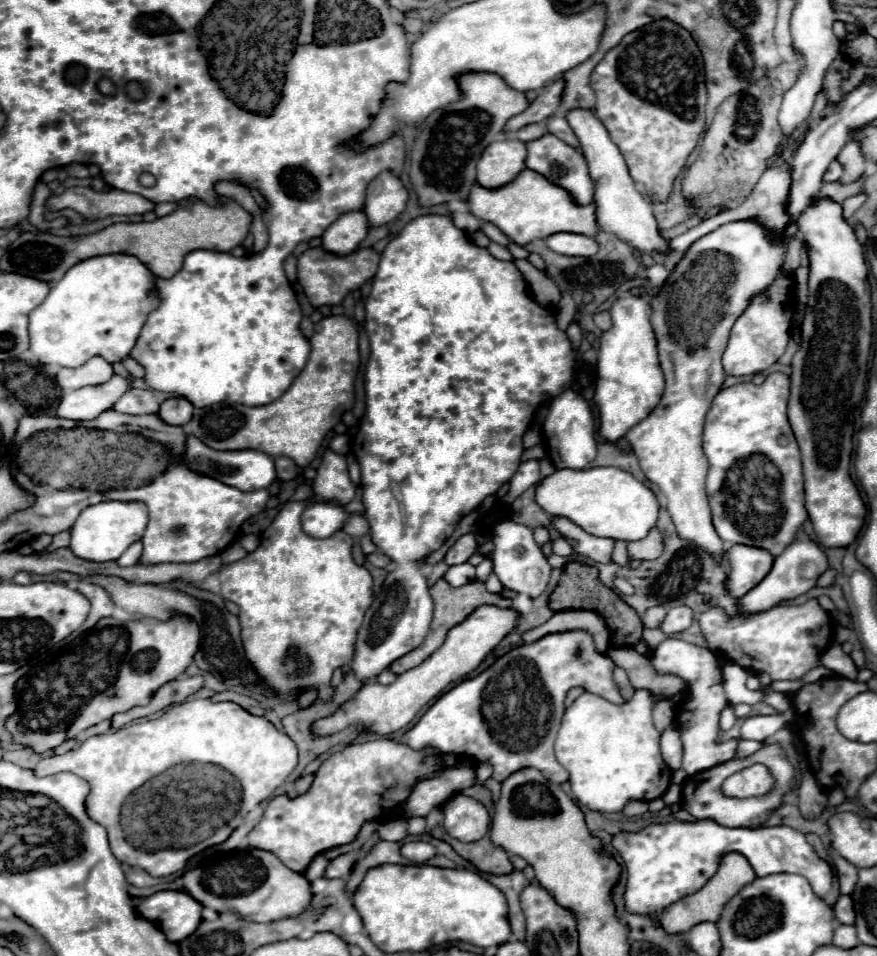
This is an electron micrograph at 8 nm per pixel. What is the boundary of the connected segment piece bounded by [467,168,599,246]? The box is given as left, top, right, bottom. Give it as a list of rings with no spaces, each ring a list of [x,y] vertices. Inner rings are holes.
[[[529,168],[521,170],[511,182],[495,190],[473,184],[467,204],[473,216],[477,216],[483,222],[495,224],[511,242],[519,246],[525,246],[535,238],[547,238],[557,232],[595,236],[595,232],[599,230],[599,224],[595,220],[595,204],[589,204],[587,208],[575,204],[571,196],[563,192],[563,188],[555,188],[555,184],[543,180],[543,176],[531,172]]]

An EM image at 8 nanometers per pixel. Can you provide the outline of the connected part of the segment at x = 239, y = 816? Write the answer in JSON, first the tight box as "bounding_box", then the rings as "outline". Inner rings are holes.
{"bounding_box":[35,700,297,876],"outline":[[[187,700],[183,704],[171,706],[161,718],[129,724],[113,734],[101,734],[87,738],[77,750],[71,750],[61,756],[43,758],[35,766],[37,776],[49,776],[55,772],[73,772],[91,784],[91,796],[87,796],[87,814],[103,824],[109,834],[111,852],[123,864],[133,868],[143,868],[151,876],[171,876],[183,870],[195,854],[203,852],[209,846],[221,844],[229,834],[243,822],[245,814],[251,812],[257,804],[273,796],[285,778],[297,766],[297,746],[281,730],[277,730],[267,718],[253,716],[235,702],[211,702],[211,700]],[[177,764],[215,764],[231,772],[237,778],[237,788],[243,788],[243,812],[237,812],[225,826],[215,830],[215,834],[201,842],[199,846],[187,850],[161,850],[155,854],[141,852],[127,844],[119,824],[119,814],[125,798],[143,786],[147,780],[159,776],[171,766]]]}

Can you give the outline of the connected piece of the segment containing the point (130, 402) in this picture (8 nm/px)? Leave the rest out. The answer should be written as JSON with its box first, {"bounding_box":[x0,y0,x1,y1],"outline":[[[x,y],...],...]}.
{"bounding_box":[113,390,159,414],"outline":[[[127,390],[115,404],[113,410],[121,414],[151,414],[159,410],[159,400],[151,390]]]}

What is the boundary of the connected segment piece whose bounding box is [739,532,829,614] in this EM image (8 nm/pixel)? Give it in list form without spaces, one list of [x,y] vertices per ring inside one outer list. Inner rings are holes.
[[[801,532],[797,534],[797,538],[785,548],[785,552],[781,556],[775,558],[771,572],[751,590],[741,598],[739,604],[739,614],[747,614],[747,612],[765,612],[767,608],[773,608],[775,604],[779,604],[781,600],[789,600],[789,598],[797,598],[805,592],[809,592],[815,584],[817,578],[829,568],[827,556],[823,552],[823,548],[819,544],[815,544],[811,538],[803,536]]]

